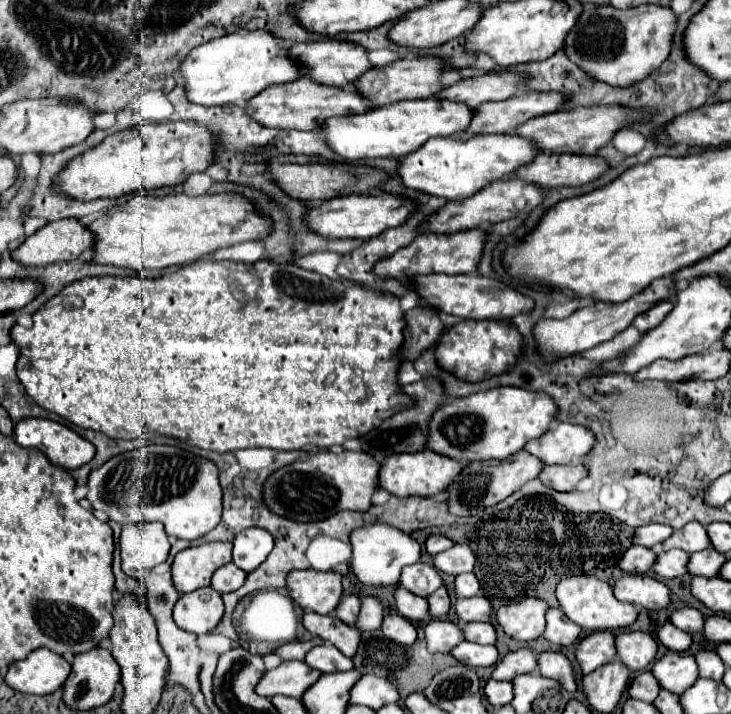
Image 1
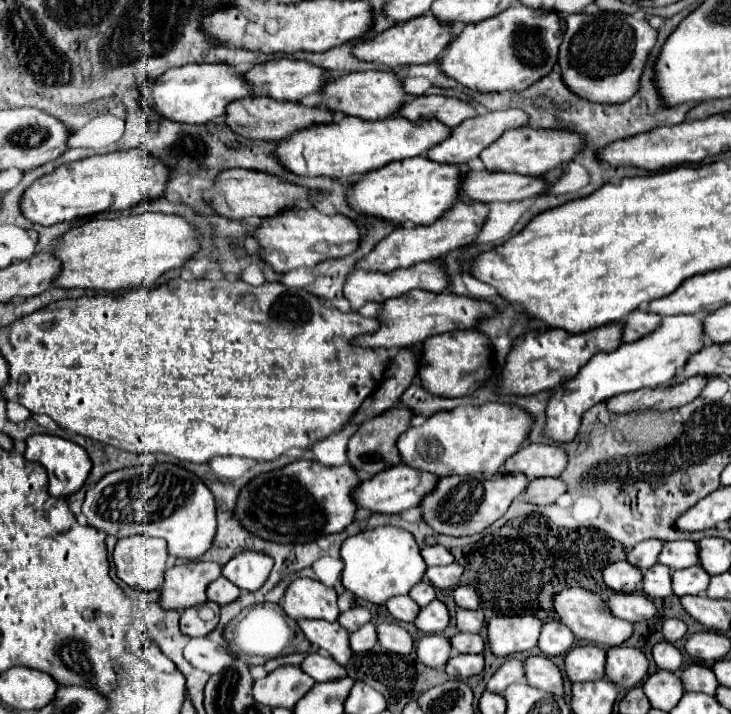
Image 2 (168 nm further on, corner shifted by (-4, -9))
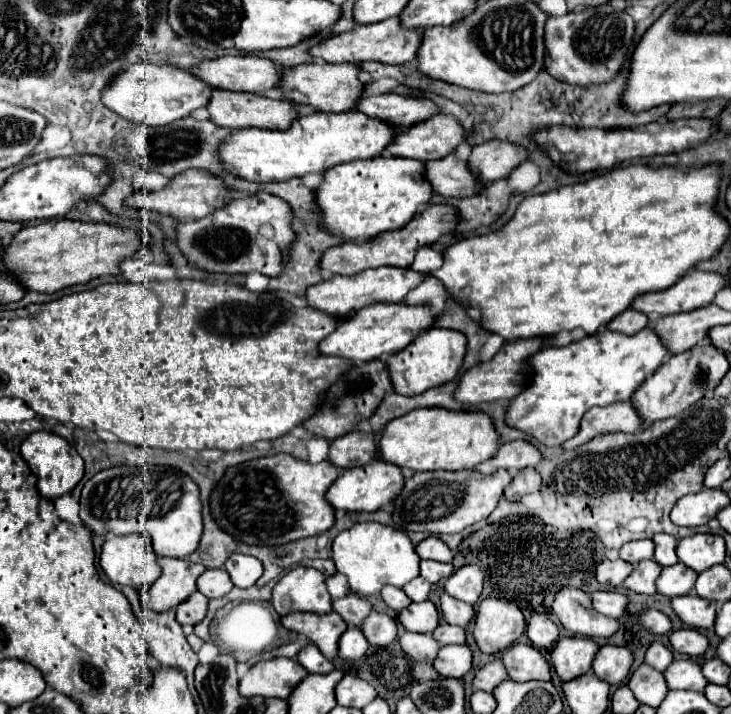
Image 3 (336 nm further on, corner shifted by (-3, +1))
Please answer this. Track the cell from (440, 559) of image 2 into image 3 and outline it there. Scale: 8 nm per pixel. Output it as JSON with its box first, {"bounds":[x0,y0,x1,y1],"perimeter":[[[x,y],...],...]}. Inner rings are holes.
{"bounds":[417,536,453,562],"perimeter":[[[429,536],[425,540],[421,540],[417,544],[417,554],[421,558],[429,558],[429,560],[439,560],[439,562],[451,562],[453,560],[453,552],[451,548],[437,536]]]}

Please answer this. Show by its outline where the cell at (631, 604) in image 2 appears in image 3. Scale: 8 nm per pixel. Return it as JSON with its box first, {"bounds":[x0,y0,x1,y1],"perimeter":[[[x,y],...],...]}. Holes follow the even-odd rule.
{"bounds":[591,590,629,618],"perimeter":[[[611,590],[595,592],[595,594],[591,594],[591,598],[593,598],[593,608],[611,618],[623,616],[623,612],[627,610],[627,604],[629,604],[629,598],[625,594],[611,592]]]}

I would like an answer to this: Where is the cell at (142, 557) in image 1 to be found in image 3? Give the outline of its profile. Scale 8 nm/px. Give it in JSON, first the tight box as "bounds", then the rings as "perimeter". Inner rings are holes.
{"bounds":[101,532,161,590],"perimeter":[[[141,532],[107,540],[101,552],[101,568],[111,582],[127,584],[137,590],[153,584],[161,576],[153,544]]]}

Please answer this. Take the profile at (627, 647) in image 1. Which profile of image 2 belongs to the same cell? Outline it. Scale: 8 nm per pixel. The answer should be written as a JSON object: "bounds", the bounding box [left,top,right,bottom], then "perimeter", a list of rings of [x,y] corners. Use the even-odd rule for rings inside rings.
{"bounds":[604,646,648,690],"perimeter":[[[616,646],[608,648],[604,678],[622,690],[630,690],[642,682],[648,670],[648,660],[638,648]]]}

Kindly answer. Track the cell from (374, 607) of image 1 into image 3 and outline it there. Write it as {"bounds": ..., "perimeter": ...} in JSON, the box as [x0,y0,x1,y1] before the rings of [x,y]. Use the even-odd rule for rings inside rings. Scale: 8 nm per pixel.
{"bounds":[339,626,369,660],"perimeter":[[[349,626],[339,640],[339,656],[345,660],[359,660],[369,648],[367,638],[355,626]]]}

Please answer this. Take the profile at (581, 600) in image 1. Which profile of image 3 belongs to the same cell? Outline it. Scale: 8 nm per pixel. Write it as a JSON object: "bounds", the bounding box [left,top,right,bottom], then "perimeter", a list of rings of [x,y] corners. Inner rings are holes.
{"bounds":[553,588,619,638],"perimeter":[[[577,588],[559,590],[553,602],[553,612],[563,628],[575,636],[609,638],[619,630],[619,622],[595,612],[591,608],[591,596]]]}

